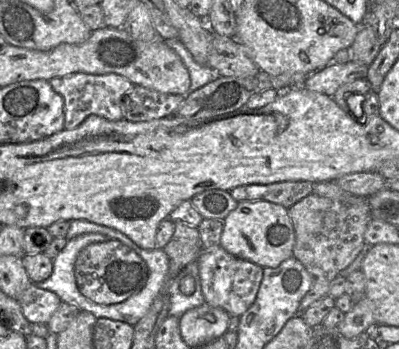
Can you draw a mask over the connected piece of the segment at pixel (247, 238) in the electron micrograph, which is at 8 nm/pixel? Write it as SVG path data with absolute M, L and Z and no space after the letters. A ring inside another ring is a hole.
M242 201L223 220L220 245L235 257L262 268L276 268L293 256L295 232L288 209L269 201Z

